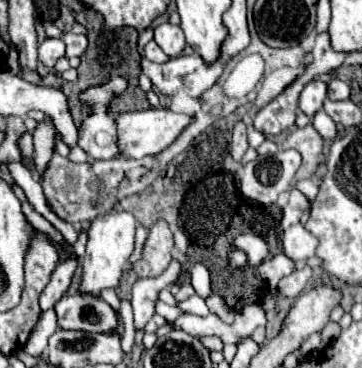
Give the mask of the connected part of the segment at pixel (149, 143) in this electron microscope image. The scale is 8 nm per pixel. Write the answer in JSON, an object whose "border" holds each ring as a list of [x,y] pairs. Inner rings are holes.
{"border":[[[147,109],[147,111],[119,113],[115,117],[119,151],[127,159],[141,159],[145,155],[159,155],[165,147],[169,147],[179,137],[179,133],[187,127],[187,123],[191,123],[189,115],[173,113],[169,109]]]}

